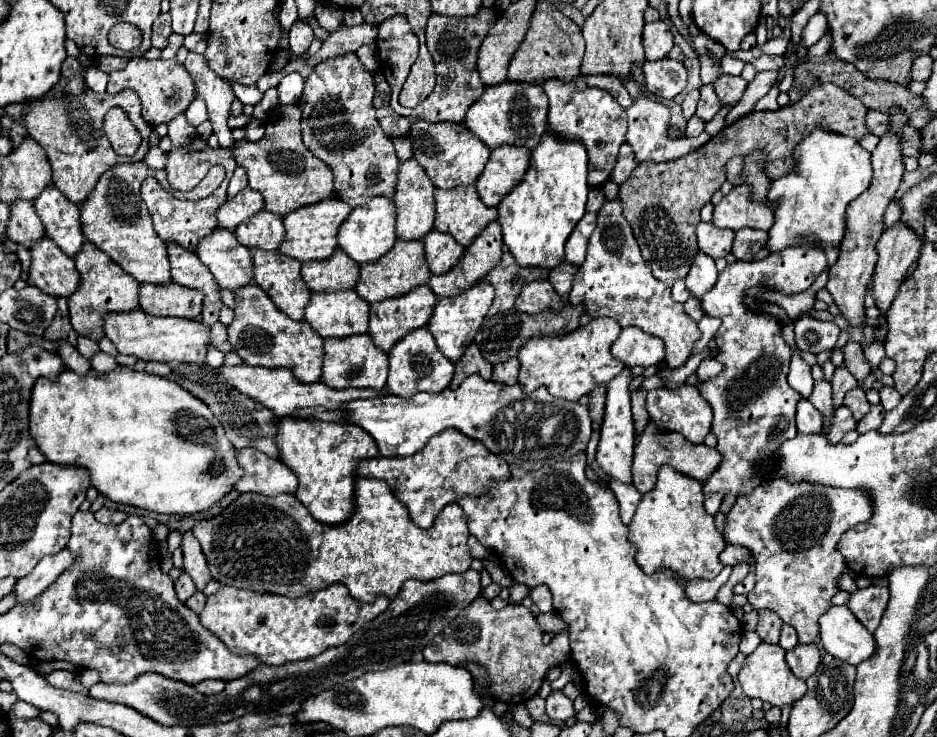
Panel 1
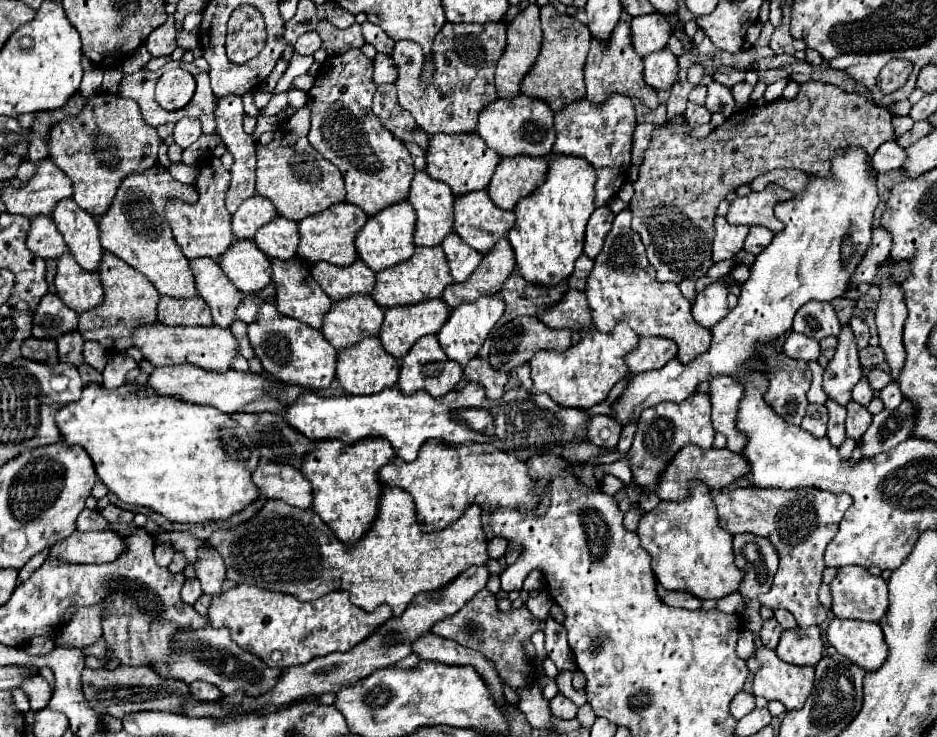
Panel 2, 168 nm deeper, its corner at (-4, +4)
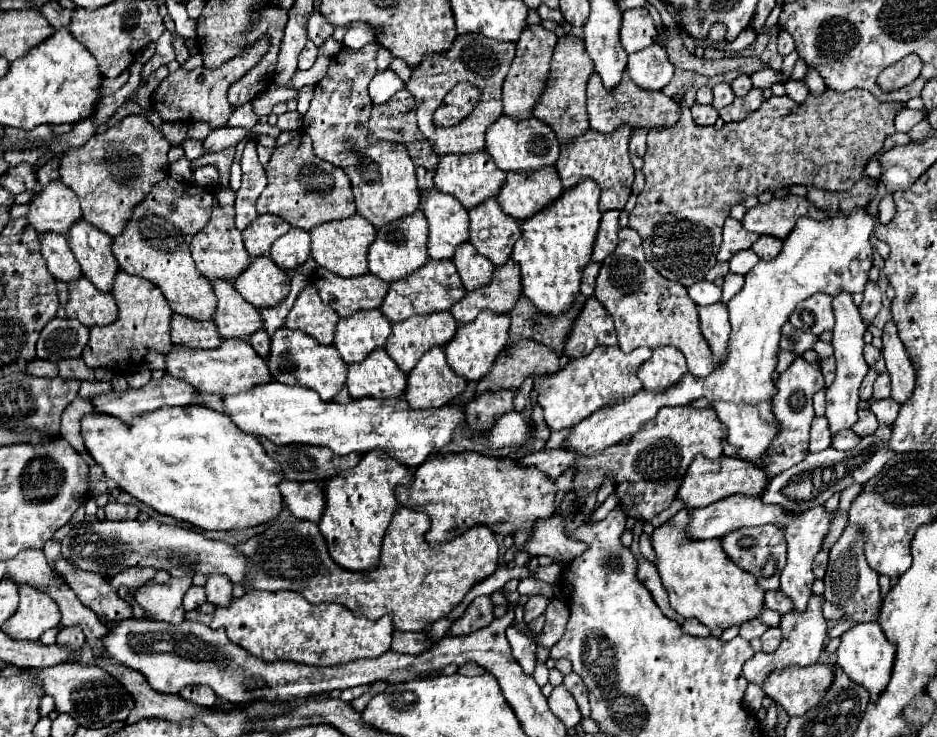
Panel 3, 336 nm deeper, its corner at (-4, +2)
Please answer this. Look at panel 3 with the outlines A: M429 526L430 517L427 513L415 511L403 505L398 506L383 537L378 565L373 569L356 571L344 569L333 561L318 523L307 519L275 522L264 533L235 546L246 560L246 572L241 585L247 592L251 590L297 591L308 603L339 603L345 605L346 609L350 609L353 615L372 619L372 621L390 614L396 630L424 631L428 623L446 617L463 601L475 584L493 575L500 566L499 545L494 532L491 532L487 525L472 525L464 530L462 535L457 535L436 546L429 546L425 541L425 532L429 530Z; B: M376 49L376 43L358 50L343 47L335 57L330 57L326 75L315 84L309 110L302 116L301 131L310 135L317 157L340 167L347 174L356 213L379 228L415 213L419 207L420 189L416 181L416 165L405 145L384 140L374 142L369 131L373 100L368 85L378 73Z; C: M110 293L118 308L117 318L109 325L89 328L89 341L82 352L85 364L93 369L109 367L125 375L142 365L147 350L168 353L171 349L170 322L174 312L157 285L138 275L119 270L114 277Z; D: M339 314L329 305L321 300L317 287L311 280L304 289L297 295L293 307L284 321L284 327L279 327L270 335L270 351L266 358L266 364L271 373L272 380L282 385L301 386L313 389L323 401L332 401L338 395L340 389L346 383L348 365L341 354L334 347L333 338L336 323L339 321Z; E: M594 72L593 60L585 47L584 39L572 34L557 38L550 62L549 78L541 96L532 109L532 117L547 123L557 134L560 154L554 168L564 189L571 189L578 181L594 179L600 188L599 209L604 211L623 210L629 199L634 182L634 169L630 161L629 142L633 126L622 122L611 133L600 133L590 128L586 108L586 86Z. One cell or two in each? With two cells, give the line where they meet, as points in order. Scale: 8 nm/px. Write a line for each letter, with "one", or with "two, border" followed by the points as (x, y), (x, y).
A: one
B: one
C: one
D: two, border (284, 326), (298, 328), (313, 336), (319, 342), (331, 345)
E: two, border (589, 128), (587, 127), (560, 144)

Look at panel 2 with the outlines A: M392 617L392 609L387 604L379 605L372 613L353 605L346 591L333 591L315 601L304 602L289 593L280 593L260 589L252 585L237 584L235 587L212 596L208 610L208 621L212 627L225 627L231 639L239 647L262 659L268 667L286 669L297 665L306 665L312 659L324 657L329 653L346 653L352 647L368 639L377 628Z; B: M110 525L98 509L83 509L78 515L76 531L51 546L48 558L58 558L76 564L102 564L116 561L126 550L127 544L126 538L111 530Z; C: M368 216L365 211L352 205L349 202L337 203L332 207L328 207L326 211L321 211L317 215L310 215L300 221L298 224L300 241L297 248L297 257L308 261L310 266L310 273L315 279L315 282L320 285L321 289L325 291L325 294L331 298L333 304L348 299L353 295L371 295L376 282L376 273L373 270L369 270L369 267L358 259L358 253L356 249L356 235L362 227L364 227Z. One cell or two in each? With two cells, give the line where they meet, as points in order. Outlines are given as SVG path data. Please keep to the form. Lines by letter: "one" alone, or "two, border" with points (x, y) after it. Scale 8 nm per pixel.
A: one
B: two, border (110, 529), (93, 530), (76, 530)
C: two, border (357, 257), (346, 267), (331, 264), (325, 260), (318, 260), (311, 265)

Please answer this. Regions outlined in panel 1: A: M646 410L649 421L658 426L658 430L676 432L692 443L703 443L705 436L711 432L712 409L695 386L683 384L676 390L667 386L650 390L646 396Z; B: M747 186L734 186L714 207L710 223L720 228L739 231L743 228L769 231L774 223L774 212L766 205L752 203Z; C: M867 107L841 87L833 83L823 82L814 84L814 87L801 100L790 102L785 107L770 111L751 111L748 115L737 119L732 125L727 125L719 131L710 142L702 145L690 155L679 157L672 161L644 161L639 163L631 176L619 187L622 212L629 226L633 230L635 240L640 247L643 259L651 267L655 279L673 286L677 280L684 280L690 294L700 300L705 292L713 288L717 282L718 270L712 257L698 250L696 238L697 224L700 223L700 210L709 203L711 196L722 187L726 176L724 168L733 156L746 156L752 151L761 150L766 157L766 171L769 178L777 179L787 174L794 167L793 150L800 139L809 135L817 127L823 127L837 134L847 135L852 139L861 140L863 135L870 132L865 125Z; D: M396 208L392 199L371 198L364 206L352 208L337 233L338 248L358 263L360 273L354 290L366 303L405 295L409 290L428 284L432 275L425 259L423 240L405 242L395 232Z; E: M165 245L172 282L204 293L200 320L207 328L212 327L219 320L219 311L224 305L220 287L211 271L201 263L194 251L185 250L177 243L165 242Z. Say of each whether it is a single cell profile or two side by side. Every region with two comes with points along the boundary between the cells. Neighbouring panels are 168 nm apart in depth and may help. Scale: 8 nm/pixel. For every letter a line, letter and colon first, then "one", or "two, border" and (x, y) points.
A: one
B: one
C: two, border (698, 250), (691, 265), (684, 280)
D: two, border (398, 238), (392, 247), (381, 257), (360, 266)
E: one

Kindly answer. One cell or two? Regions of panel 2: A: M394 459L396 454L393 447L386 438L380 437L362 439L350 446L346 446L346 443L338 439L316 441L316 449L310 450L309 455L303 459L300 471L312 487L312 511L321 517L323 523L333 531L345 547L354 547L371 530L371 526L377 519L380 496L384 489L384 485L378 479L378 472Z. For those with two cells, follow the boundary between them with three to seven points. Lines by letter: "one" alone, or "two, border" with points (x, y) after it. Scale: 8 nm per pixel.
A: one

